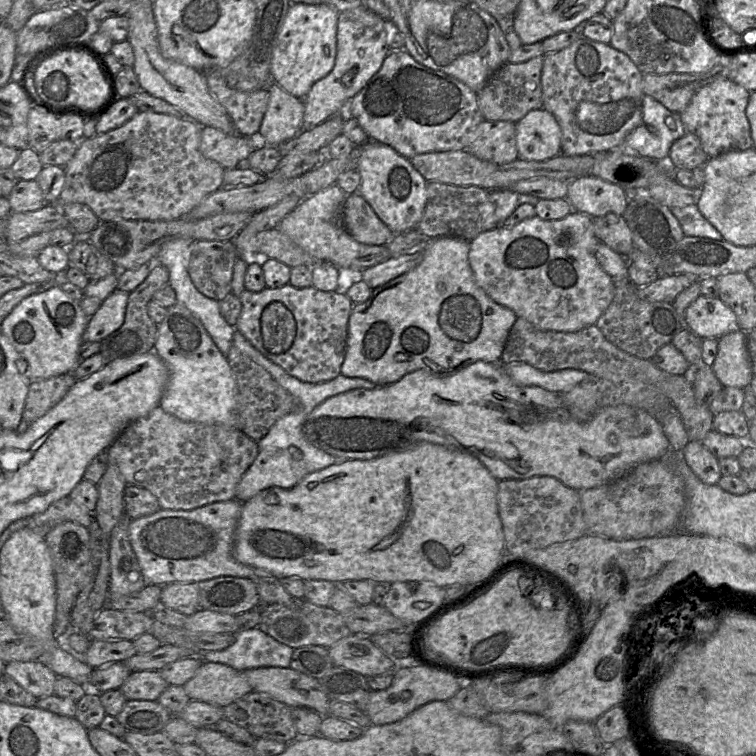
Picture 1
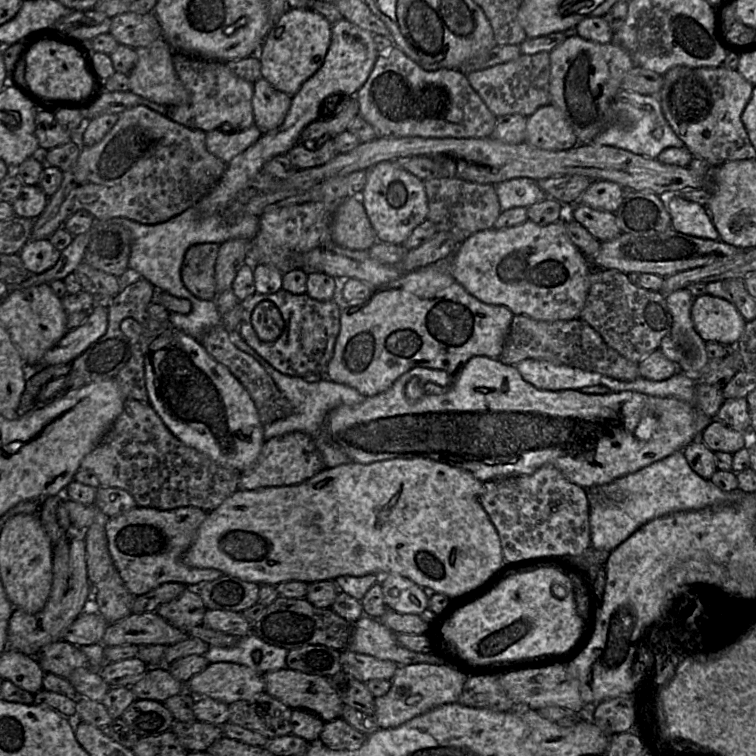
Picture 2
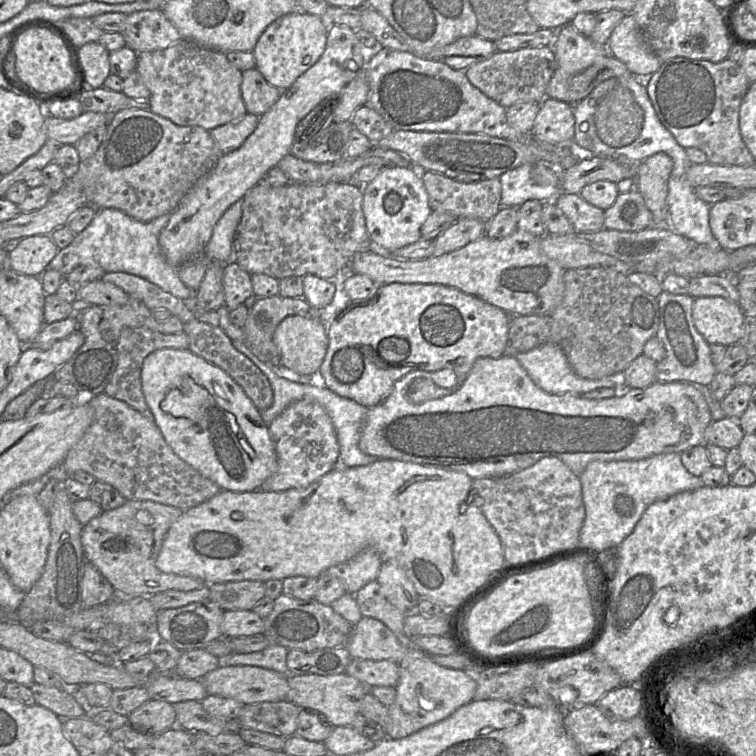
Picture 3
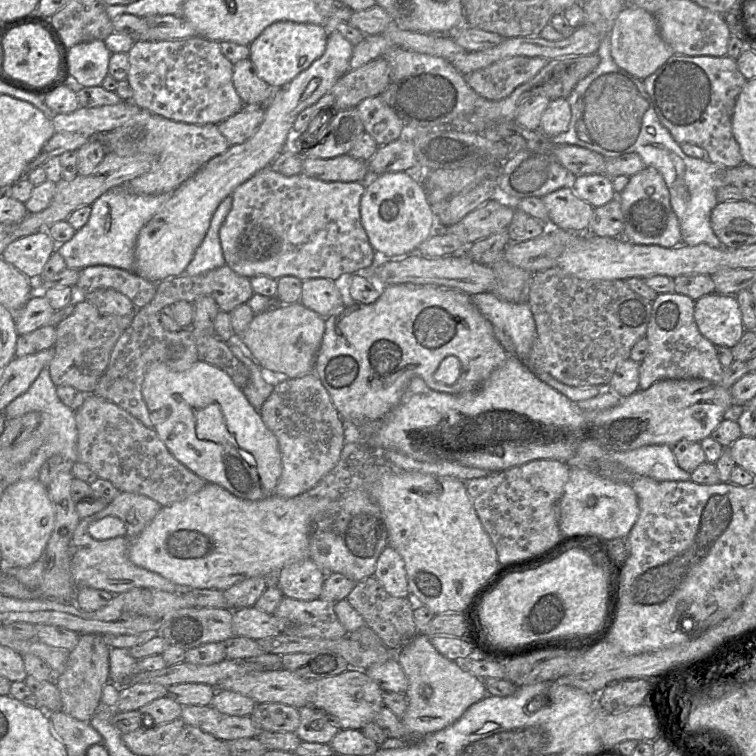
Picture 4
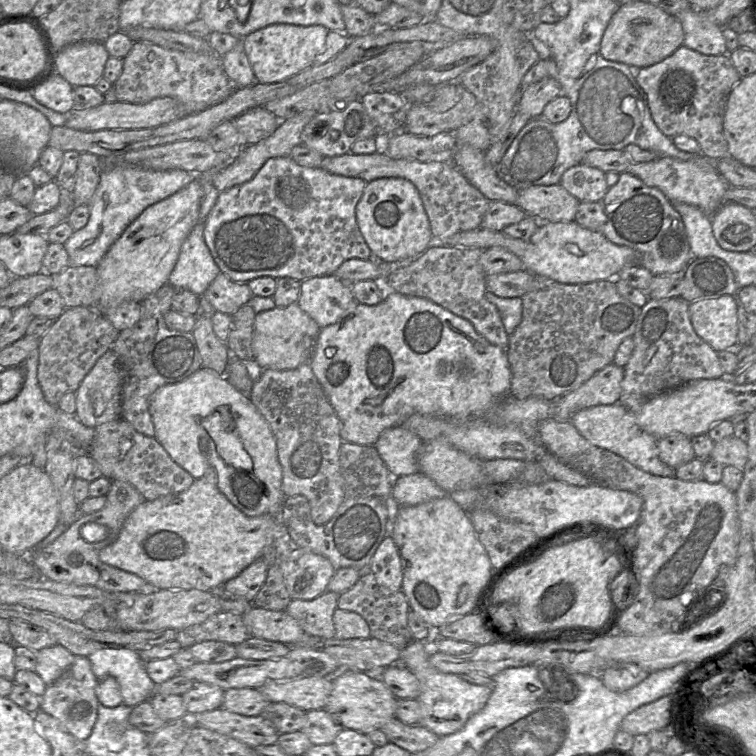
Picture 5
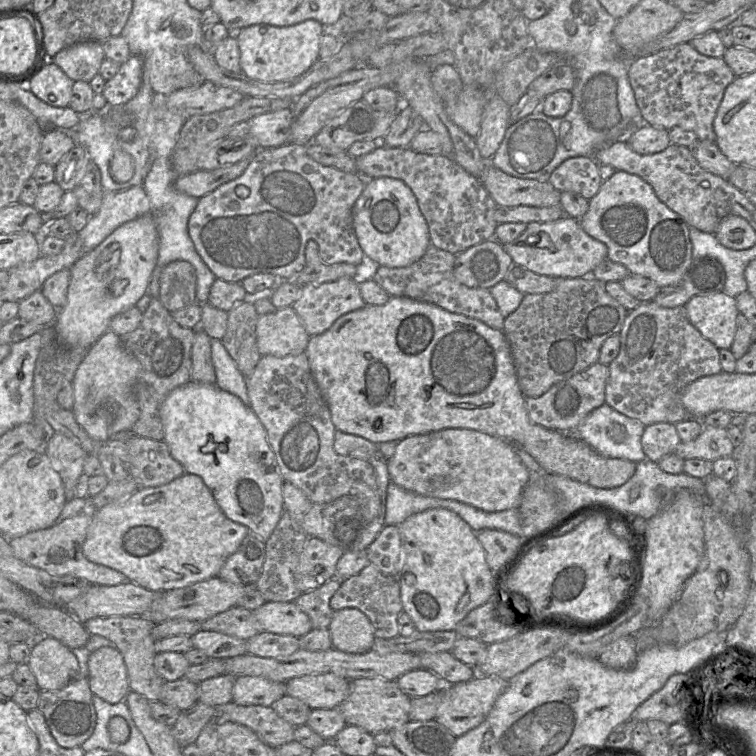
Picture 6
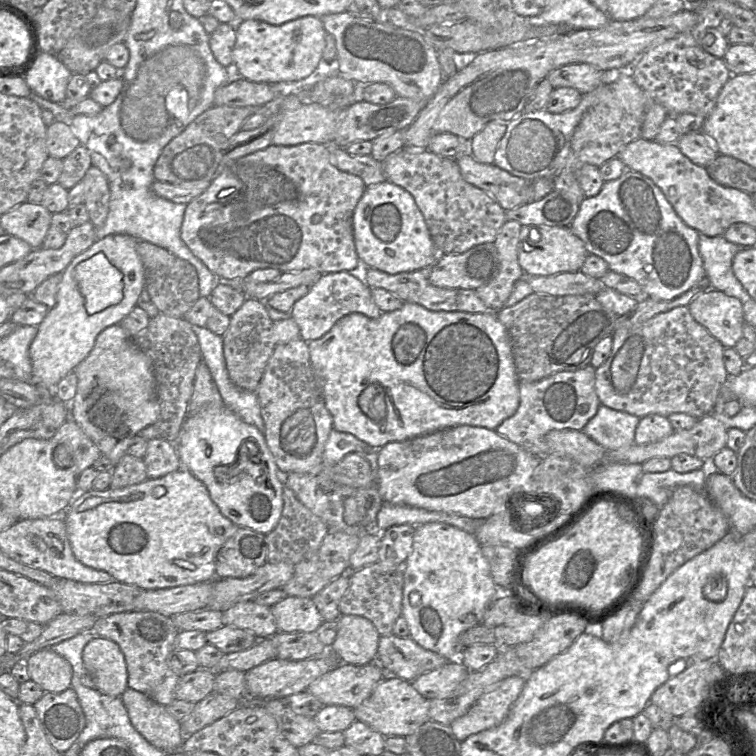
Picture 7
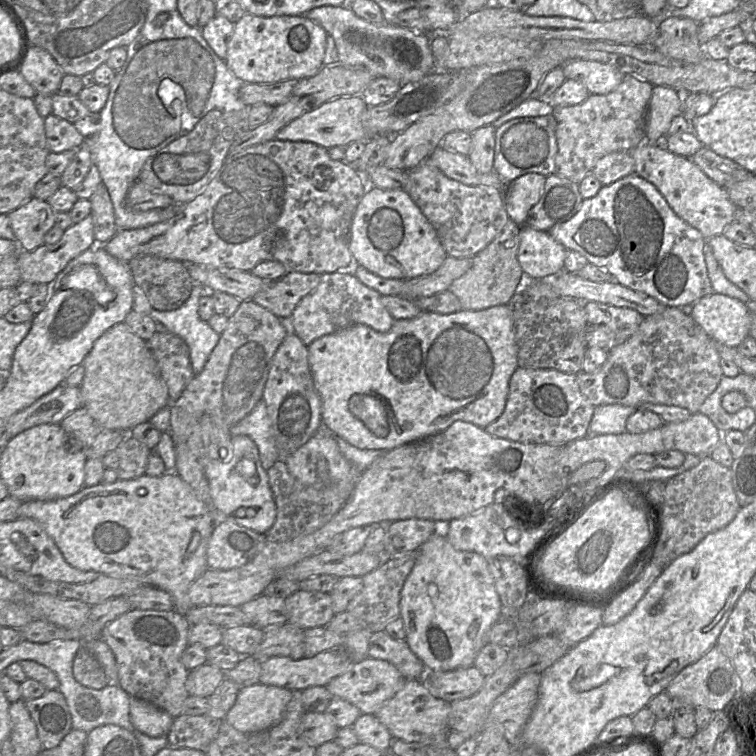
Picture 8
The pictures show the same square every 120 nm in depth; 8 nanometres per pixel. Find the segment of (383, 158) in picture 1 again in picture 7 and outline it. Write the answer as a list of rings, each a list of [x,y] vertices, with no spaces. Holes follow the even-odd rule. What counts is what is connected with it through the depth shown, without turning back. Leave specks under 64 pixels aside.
[[[389,181],[366,188],[353,215],[356,252],[359,259],[388,274],[413,272],[432,266],[438,258],[425,218],[414,197]]]

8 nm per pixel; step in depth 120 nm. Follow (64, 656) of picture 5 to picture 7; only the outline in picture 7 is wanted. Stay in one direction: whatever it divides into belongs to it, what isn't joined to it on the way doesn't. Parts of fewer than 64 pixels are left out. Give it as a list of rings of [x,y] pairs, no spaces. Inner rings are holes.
[[[50,648],[35,652],[25,663],[30,679],[45,693],[61,693],[71,687],[72,665]]]

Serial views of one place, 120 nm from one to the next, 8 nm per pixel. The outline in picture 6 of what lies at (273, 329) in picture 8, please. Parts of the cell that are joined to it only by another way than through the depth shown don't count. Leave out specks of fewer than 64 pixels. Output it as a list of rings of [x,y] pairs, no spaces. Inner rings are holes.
[[[241,302],[228,312],[222,344],[244,377],[249,377],[261,354],[257,346],[256,325],[259,315],[253,302]]]

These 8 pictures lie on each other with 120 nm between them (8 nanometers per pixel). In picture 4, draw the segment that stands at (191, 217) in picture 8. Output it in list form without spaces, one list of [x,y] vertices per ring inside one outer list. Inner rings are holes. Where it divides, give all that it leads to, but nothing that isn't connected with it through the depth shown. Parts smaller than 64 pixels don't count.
[[[271,167],[259,171],[231,194],[232,208],[219,230],[226,265],[247,278],[267,276],[275,280],[293,276],[302,281],[336,281],[370,271],[374,264],[374,249],[360,219],[360,200],[365,189],[362,182],[324,182],[301,173],[284,176]]]

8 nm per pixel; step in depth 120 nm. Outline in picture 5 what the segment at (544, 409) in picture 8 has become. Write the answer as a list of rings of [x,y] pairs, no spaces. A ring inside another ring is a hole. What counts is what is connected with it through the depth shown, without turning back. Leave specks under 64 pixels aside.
[[[613,363],[605,366],[577,389],[550,400],[552,418],[569,421],[579,410],[617,403],[623,377],[623,367]]]

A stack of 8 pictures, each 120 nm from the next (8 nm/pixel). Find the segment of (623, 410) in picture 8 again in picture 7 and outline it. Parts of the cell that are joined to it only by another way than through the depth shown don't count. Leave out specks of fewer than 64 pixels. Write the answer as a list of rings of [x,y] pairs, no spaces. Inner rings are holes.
[[[600,405],[582,432],[606,451],[635,443],[635,430],[640,418],[627,412]]]

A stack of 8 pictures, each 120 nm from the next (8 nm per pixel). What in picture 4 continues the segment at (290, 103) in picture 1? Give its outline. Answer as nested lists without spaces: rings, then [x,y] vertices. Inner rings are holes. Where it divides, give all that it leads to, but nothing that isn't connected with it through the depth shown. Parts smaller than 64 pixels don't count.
[[[249,58],[233,64],[232,80],[244,106],[265,106],[274,94],[275,89],[258,76]]]

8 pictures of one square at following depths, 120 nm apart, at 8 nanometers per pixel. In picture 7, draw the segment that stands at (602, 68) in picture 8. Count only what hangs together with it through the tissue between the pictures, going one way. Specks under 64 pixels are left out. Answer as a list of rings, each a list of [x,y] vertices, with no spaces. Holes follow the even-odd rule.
[[[574,63],[551,71],[546,78],[554,89],[571,87],[583,95],[601,85],[607,79],[607,74],[590,64]]]

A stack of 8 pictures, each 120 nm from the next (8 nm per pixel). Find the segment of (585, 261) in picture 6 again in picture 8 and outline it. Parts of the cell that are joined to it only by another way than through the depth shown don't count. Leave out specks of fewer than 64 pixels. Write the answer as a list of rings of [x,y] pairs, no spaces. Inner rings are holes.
[[[522,226],[519,264],[529,280],[548,280],[564,271],[566,248],[548,232]]]

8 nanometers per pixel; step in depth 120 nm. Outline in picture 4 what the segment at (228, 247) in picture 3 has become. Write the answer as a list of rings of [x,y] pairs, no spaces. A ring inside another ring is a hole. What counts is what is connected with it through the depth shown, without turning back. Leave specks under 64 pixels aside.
[[[227,196],[218,206],[207,234],[196,250],[193,259],[185,270],[185,275],[196,276],[226,265],[221,247],[219,230],[232,208],[232,196]]]

